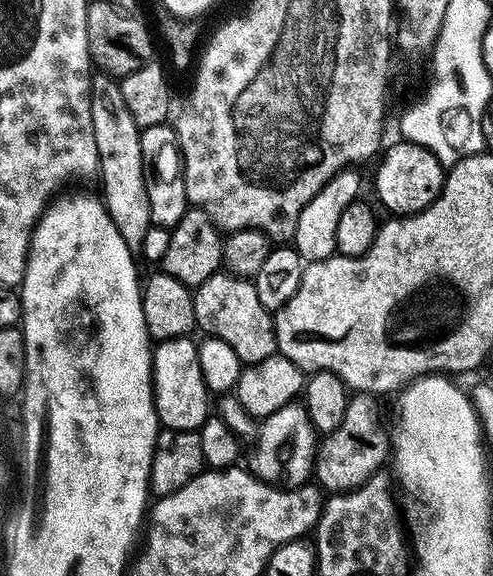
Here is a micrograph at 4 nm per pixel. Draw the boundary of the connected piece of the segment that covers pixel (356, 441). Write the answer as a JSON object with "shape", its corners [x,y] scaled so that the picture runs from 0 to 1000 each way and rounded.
{"shape":[[[718,684],[704,703],[704,717],[696,717],[696,731],[688,731],[688,745],[665,750],[649,764],[639,832],[661,854],[698,856],[734,845],[751,828],[779,813],[773,809],[791,795],[793,748],[781,743],[781,727],[765,700],[771,698],[763,691]]]}

